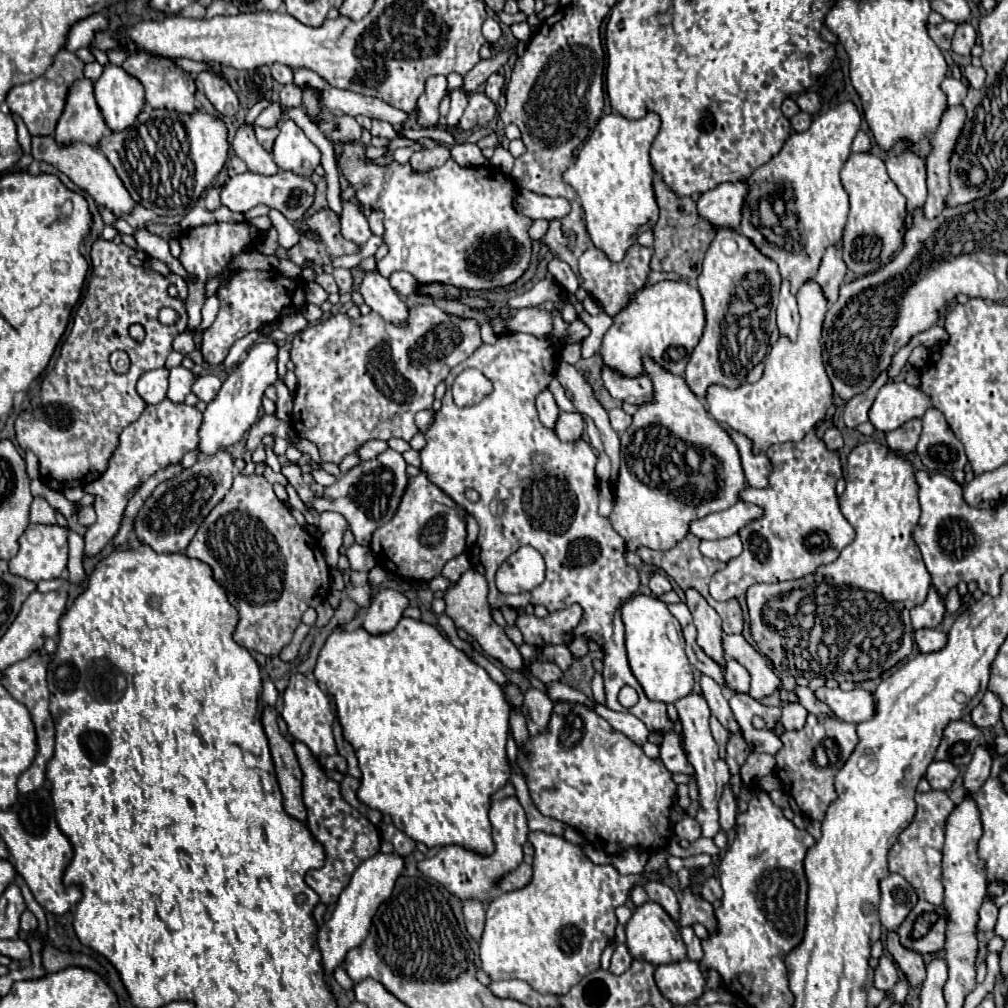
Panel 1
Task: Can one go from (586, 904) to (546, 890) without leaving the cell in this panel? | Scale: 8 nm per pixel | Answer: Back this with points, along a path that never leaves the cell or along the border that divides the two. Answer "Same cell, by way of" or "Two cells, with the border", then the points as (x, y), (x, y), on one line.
Same cell, by way of (587, 909)

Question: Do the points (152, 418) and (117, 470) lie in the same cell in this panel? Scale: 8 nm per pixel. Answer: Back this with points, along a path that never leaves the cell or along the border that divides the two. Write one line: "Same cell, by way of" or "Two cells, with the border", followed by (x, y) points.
Same cell, by way of (148, 447), (130, 464)

